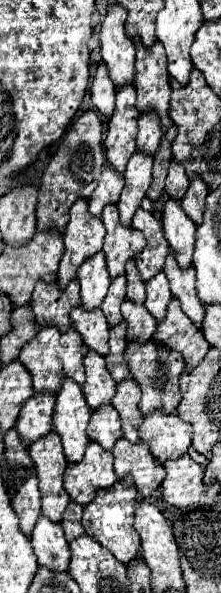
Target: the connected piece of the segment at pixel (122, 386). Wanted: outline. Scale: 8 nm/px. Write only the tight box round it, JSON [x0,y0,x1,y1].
[113,379,143,443]

